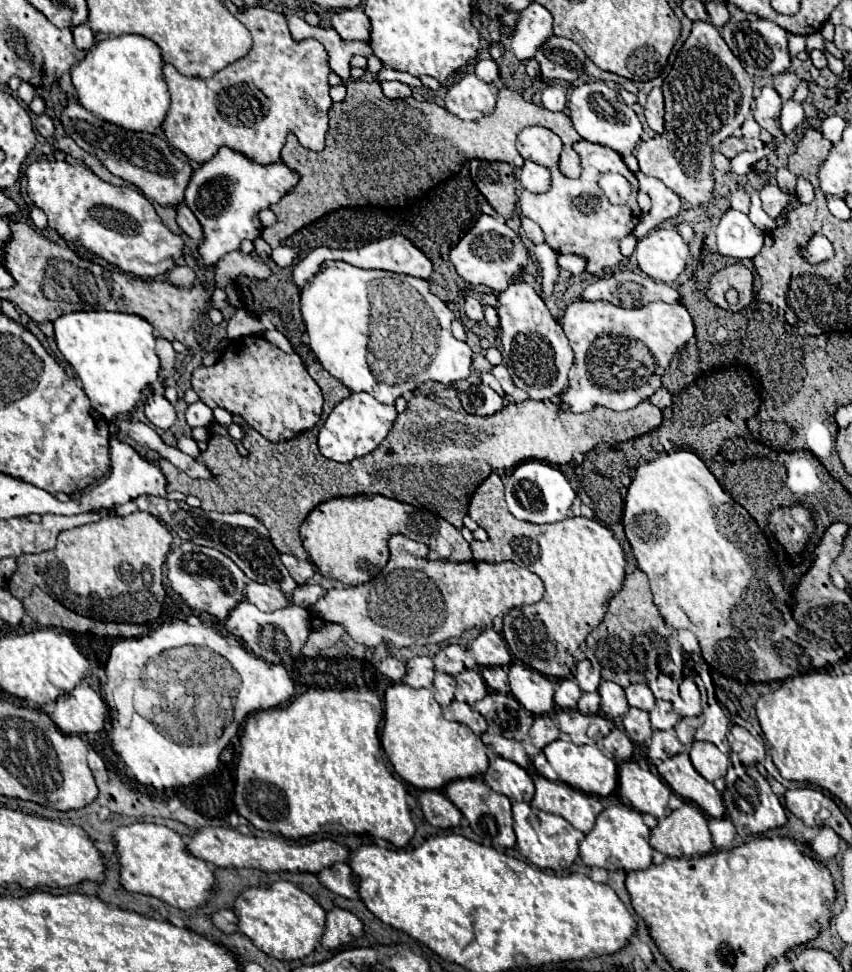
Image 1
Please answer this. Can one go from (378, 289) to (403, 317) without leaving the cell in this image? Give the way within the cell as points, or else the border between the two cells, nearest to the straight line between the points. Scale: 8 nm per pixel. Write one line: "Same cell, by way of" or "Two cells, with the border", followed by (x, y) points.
Same cell, by way of (405, 311)

